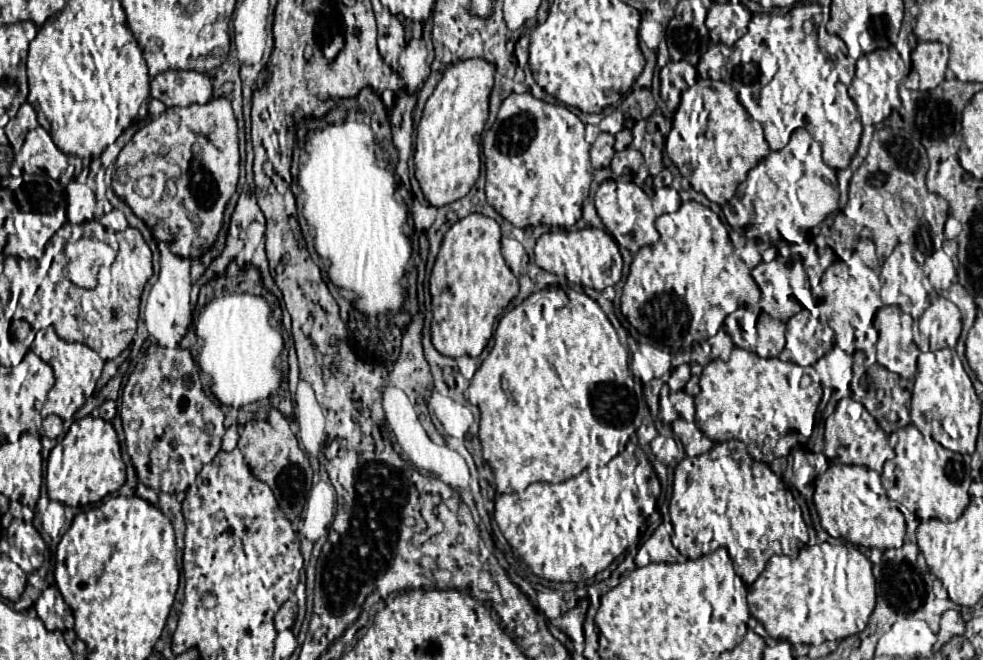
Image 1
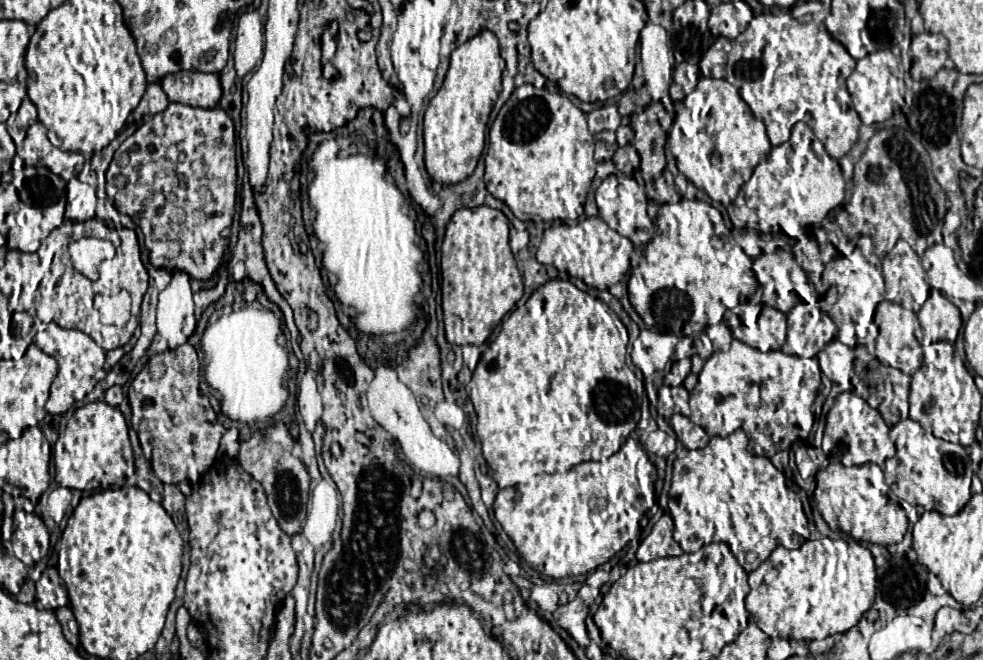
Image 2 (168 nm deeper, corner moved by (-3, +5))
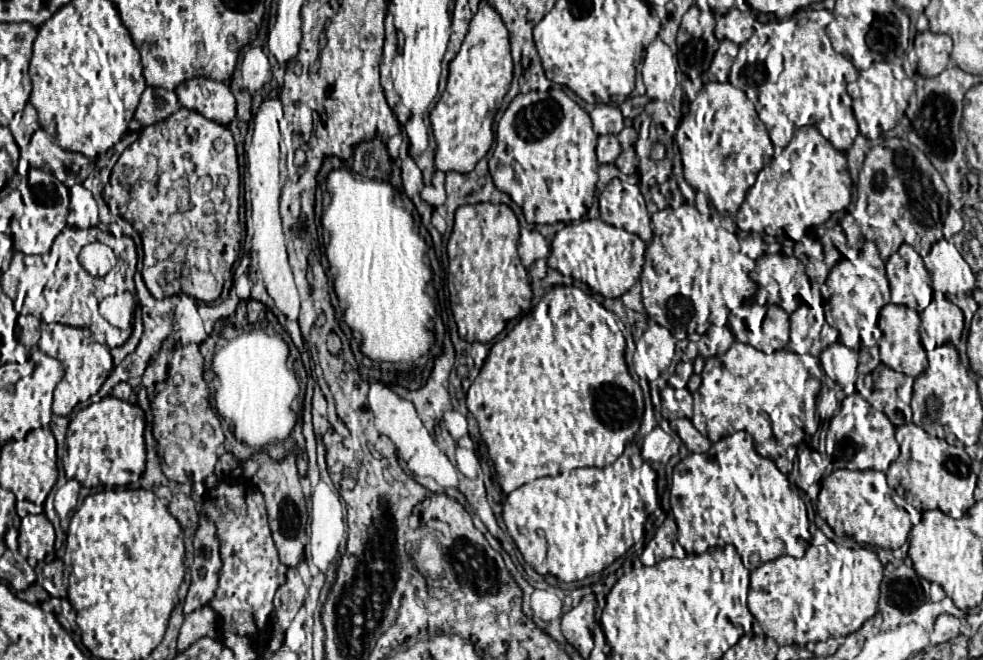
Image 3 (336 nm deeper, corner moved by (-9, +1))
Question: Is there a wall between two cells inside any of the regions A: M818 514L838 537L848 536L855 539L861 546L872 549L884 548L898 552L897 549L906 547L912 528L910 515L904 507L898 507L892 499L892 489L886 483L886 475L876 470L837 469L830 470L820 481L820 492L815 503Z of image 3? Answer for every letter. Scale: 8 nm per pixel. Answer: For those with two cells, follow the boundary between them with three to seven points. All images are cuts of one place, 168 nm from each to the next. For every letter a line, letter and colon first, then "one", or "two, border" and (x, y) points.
A: one

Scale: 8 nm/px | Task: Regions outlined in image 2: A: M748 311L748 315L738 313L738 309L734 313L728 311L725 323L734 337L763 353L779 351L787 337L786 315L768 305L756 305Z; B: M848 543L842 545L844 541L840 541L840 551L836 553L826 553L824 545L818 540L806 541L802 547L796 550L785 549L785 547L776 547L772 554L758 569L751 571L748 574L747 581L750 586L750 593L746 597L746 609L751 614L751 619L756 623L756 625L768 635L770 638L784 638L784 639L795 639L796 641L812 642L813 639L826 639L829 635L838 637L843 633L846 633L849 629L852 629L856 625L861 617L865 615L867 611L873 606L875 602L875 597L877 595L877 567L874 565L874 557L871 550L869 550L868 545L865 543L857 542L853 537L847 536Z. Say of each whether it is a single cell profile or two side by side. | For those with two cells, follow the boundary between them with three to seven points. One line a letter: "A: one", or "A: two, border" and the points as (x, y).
A: one
B: one

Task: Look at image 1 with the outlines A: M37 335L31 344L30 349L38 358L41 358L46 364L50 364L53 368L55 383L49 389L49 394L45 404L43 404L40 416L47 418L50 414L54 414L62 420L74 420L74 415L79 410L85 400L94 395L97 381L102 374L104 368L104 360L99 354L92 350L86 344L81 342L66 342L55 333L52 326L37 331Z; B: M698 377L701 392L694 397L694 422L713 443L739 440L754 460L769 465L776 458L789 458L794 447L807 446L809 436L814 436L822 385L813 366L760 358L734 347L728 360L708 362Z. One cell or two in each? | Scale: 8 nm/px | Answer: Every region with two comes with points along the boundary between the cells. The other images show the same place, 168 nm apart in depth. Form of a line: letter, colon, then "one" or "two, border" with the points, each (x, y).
A: one
B: one

